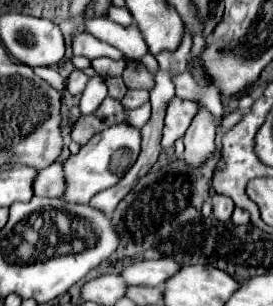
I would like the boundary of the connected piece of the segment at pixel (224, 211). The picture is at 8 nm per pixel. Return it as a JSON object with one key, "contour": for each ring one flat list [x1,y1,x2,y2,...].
{"contour":[[213,195,213,215,219,219,219,221,229,221,229,215,233,213,233,209,235,209,235,205,233,205,233,201,231,201,231,197,227,197,227,195]]}

